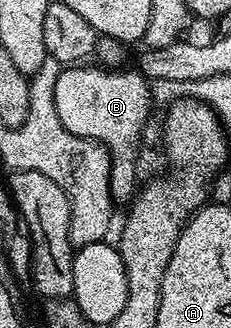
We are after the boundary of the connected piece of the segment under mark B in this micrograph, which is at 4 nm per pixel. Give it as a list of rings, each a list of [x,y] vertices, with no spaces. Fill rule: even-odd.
[[[93,66],[89,76],[77,76],[73,84],[65,84],[64,79],[55,82],[55,110],[59,114],[59,122],[71,134],[79,138],[96,140],[98,144],[105,145],[111,157],[113,169],[109,175],[109,193],[111,198],[118,205],[125,206],[132,201],[133,197],[139,191],[137,184],[137,143],[141,140],[141,131],[145,128],[145,123],[149,120],[149,107],[152,106],[153,100],[149,97],[150,81],[142,76],[140,71],[121,72],[122,70],[106,70],[101,66]]]

